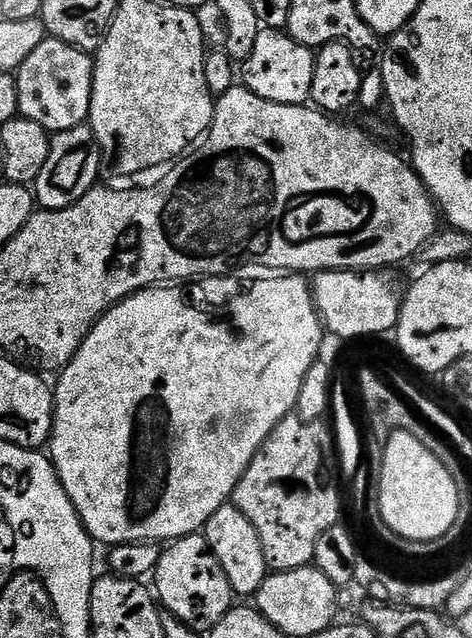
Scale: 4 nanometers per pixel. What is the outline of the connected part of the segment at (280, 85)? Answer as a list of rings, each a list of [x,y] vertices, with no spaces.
[[[259,30],[252,53],[244,60],[240,71],[241,82],[256,97],[264,97],[270,103],[280,105],[305,104],[312,93],[312,73],[314,72],[315,52],[300,45],[285,30]]]

